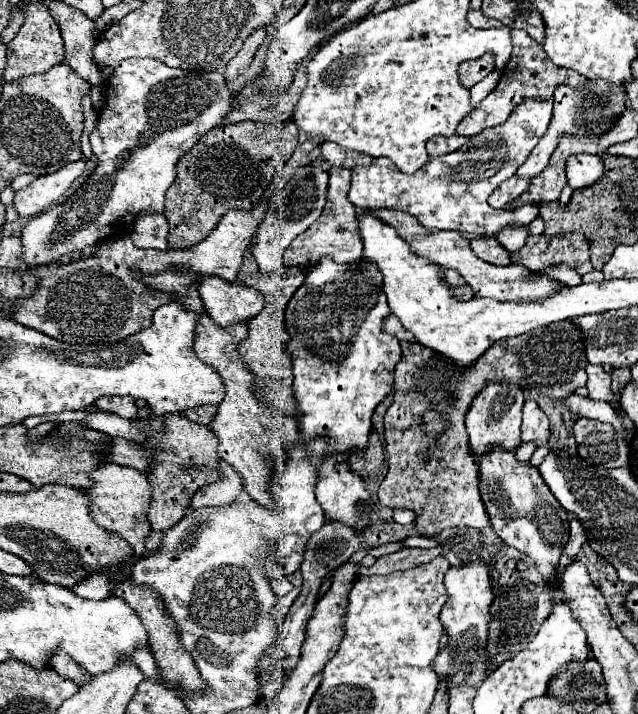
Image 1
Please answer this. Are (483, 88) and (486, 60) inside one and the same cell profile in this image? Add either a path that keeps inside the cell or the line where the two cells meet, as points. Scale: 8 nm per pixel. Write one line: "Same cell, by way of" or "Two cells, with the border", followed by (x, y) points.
Two cells, with the border (470, 90), (471, 87), (474, 87), (477, 83), (479, 83), (480, 80), (485, 79), (485, 77), (487, 77), (487, 75), (491, 73)

